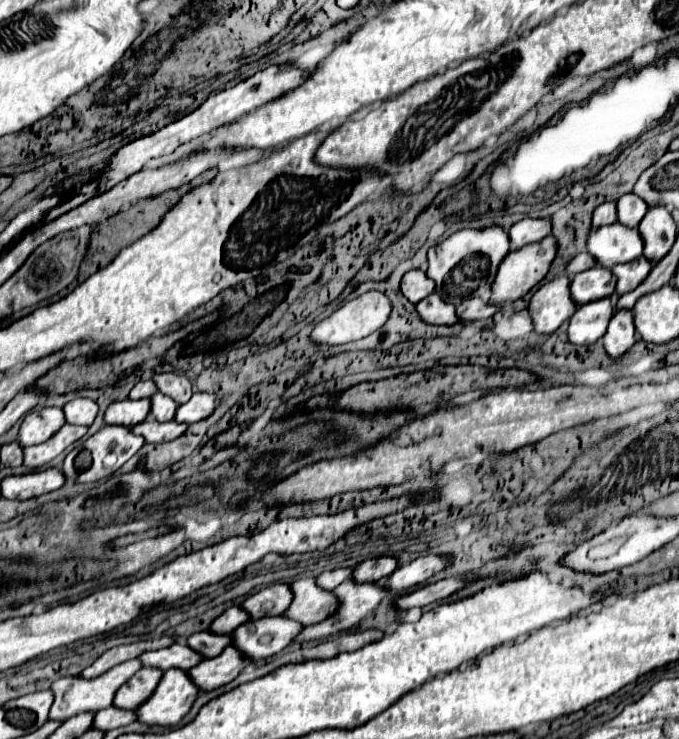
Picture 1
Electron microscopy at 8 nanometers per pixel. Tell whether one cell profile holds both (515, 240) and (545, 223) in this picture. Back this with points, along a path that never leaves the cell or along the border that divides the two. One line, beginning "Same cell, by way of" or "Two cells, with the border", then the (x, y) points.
Same cell, by way of (518, 235)

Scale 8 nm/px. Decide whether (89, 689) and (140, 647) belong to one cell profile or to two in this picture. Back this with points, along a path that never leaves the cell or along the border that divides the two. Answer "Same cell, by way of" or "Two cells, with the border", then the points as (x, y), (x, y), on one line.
Two cells, with the border (80, 675), (82, 678), (87, 679), (97, 678), (100, 674), (104, 674), (104, 672), (116, 667), (118, 664), (139, 658)

